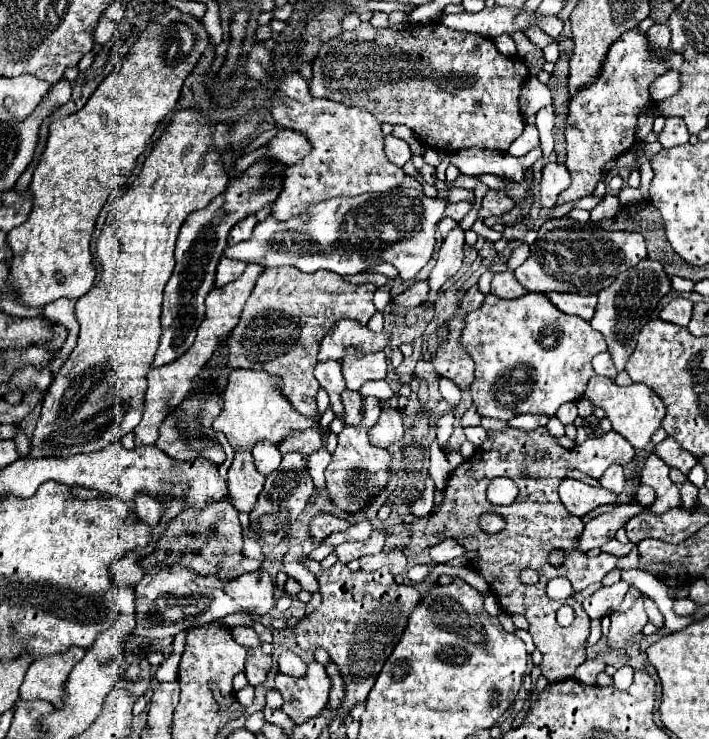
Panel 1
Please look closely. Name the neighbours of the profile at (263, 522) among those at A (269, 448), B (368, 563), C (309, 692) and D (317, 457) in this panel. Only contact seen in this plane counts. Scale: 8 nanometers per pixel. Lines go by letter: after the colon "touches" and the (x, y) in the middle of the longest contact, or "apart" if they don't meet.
A: touches (277, 467)
B: apart
C: apart
D: touches (310, 474)

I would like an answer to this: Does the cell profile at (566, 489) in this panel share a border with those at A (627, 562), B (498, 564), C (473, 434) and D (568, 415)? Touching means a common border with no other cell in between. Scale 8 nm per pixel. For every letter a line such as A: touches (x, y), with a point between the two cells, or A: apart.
A: apart
B: touches (562, 501)
C: apart
D: apart

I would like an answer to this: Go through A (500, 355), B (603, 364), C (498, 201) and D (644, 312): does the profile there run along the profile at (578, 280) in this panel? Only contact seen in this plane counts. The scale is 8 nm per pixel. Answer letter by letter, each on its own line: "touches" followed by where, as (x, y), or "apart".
A: touches (538, 291)
B: apart
C: apart
D: touches (621, 273)

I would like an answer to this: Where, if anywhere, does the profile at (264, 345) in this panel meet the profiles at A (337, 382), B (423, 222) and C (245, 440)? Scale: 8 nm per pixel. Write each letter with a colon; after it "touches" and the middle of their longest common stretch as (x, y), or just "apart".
A: touches (314, 376)
B: touches (303, 271)
C: touches (281, 389)

